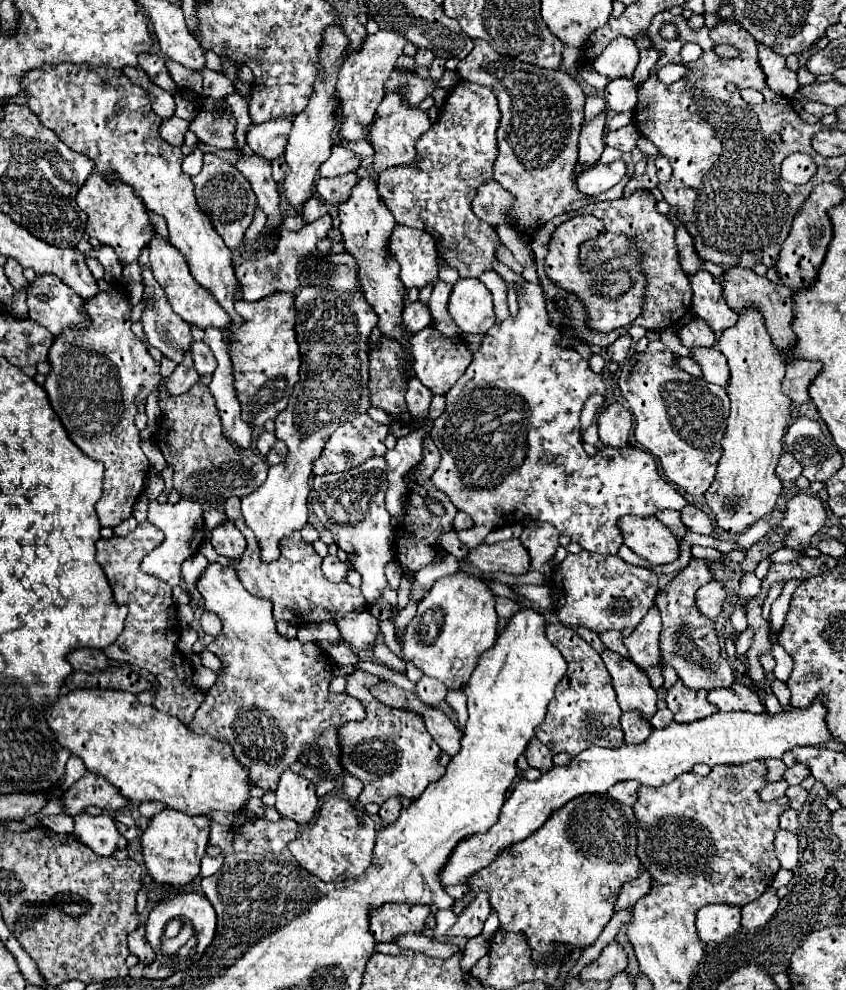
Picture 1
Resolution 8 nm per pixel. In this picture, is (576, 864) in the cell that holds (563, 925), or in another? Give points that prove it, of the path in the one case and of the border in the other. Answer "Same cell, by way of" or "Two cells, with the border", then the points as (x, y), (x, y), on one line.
Same cell, by way of (576, 892)

